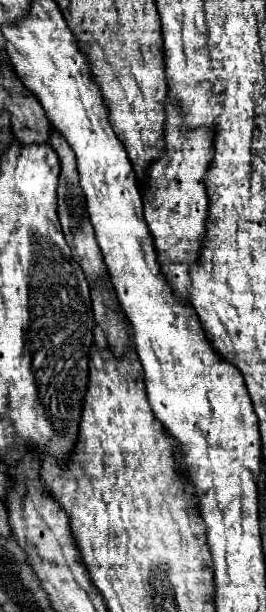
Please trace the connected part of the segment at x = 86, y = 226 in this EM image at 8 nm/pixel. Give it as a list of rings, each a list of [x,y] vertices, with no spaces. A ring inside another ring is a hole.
[[[54,130],[54,138],[50,140],[50,146],[56,150],[56,154],[58,154],[58,158],[60,158],[60,166],[62,166],[60,184],[58,184],[58,216],[60,216],[60,224],[62,224],[66,242],[68,242],[68,246],[72,248],[72,256],[74,256],[74,260],[82,266],[86,278],[104,276],[106,266],[104,266],[104,262],[102,262],[102,254],[100,254],[100,248],[98,248],[96,238],[94,238],[94,228],[92,228],[90,218],[88,218],[88,212],[86,212],[84,194],[82,194],[80,184],[78,184],[78,170],[76,170],[74,152],[70,150],[68,142],[66,142],[56,130]]]

